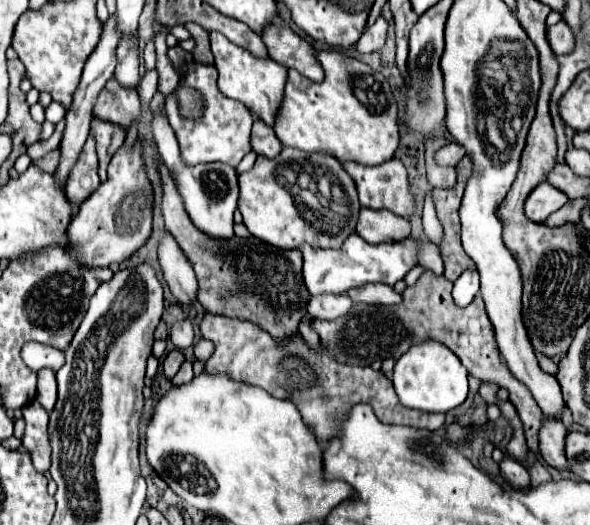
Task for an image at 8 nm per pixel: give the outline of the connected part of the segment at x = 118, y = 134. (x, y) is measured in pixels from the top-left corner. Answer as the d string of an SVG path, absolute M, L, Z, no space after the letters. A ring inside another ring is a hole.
M98 117L92 119L92 137L96 141L96 151L98 151L98 159L100 159L100 169L98 175L104 181L106 179L106 169L110 165L110 159L114 157L114 153L118 151L118 147L122 147L126 131L122 131L122 127L102 121Z

